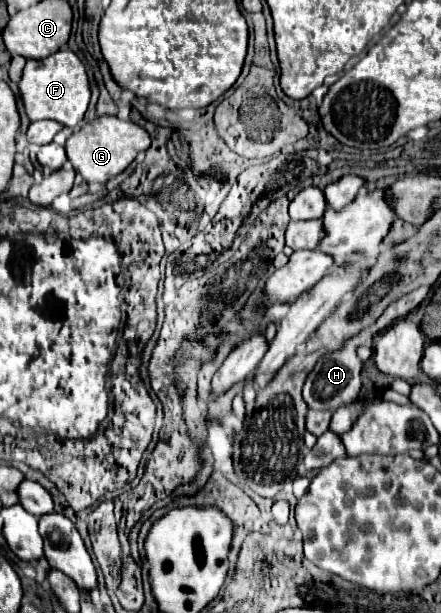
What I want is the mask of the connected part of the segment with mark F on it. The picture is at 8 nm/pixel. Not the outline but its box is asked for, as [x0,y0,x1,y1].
[18,48,90,128]

